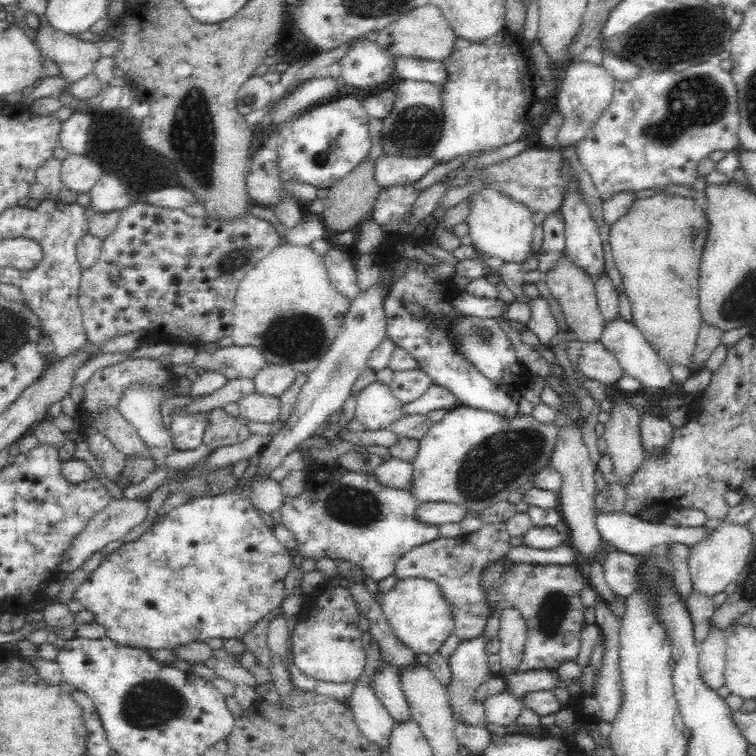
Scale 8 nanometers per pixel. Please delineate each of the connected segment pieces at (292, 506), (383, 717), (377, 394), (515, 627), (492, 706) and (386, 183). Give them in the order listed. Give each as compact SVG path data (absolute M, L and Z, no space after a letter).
M337 464L332 467L319 467L319 471L316 472L316 486L312 486L312 490L304 490L296 496L285 495L279 508L281 523L292 532L297 541L294 554L315 561L326 557L333 561L346 560L360 566L365 576L378 582L394 574L396 562L412 548L440 538L439 526L424 524L416 518L418 502L409 490L383 486L373 474L350 472Z
M359 679L355 682L348 705L353 712L358 729L366 738L380 747L380 752L388 750L394 719L369 686Z
M374 381L356 394L356 420L367 430L380 430L390 427L402 416L402 404L392 394L389 385Z
M508 607L501 610L498 624L498 637L501 642L498 655L501 658L501 670L508 673L518 671L527 639L526 621L518 609Z
M506 691L488 697L483 701L483 705L488 723L506 727L518 718L522 701Z
M380 156L375 160L374 176L380 188L390 188L390 186L406 186L416 182L423 174L426 174L434 163L424 156Z

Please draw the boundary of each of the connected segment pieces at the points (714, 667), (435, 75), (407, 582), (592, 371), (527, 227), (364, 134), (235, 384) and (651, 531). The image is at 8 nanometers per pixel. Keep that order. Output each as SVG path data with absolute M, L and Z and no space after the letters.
M710 625L707 637L699 646L699 671L703 682L716 691L725 685L724 629Z
M394 56L394 69L402 79L412 79L443 85L448 79L448 73L443 62L438 60L424 60L422 58L407 58L406 56Z
M426 578L398 579L382 596L382 612L394 634L410 649L419 654L436 654L446 638L454 633L454 619L450 603L442 589Z
M600 341L581 344L577 366L584 376L606 386L616 383L623 375L617 358Z
M494 187L476 190L466 200L470 201L470 213L465 223L469 228L471 244L478 252L481 252L484 257L502 258L504 262L522 264L530 259L529 253L532 252L530 244L535 225L528 208Z
M336 96L310 107L276 130L272 144L277 149L280 170L296 181L330 188L368 156L372 148L368 118L366 109L354 96Z
M249 378L228 379L220 388L211 393L192 399L190 404L182 407L188 415L208 413L215 409L222 409L230 403L238 403L238 400L247 394L254 392L254 381Z
M599 511L598 514L594 515L594 520L603 541L615 546L618 551L636 556L648 555L657 550L657 548L662 548L662 546L667 546L672 544L672 542L680 542L688 548L694 548L698 542L706 540L711 533L709 528L704 528L703 526L671 526L664 522L654 523L654 521L647 521L638 515L631 515L624 511Z

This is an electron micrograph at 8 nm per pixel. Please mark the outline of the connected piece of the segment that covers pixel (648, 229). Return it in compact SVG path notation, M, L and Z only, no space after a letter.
M659 193L636 200L626 214L609 226L609 243L614 262L629 298L632 320L669 368L673 364L689 365L703 320L699 311L698 264L706 244L708 219L702 204L692 198Z

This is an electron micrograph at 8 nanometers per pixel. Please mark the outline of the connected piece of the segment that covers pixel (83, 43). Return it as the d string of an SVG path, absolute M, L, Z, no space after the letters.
M50 25L42 26L35 30L35 43L40 54L45 59L50 59L60 67L60 77L64 77L67 84L71 85L82 80L93 72L94 65L101 57L99 48L95 45L93 37L70 37L66 33L52 28Z

